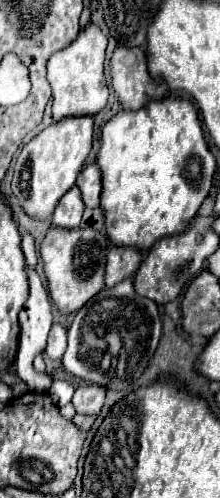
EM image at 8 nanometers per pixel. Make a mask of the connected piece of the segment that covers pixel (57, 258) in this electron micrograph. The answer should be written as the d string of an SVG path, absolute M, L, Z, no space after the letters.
M55 228L47 230L41 244L41 258L45 264L45 276L49 280L49 296L63 314L75 314L87 300L91 300L103 286L107 242L103 234L93 228Z

